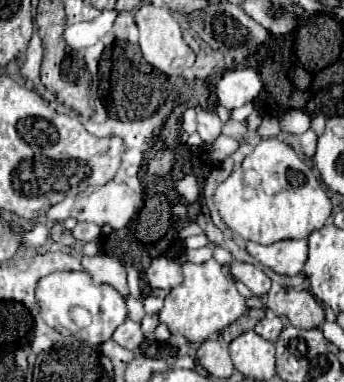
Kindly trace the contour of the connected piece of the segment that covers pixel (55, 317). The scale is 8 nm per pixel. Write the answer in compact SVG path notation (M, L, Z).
M53 272L43 276L35 288L35 300L41 310L41 318L51 328L63 336L75 336L91 344L109 340L115 328L127 318L125 298L109 284L93 284L87 272Z

